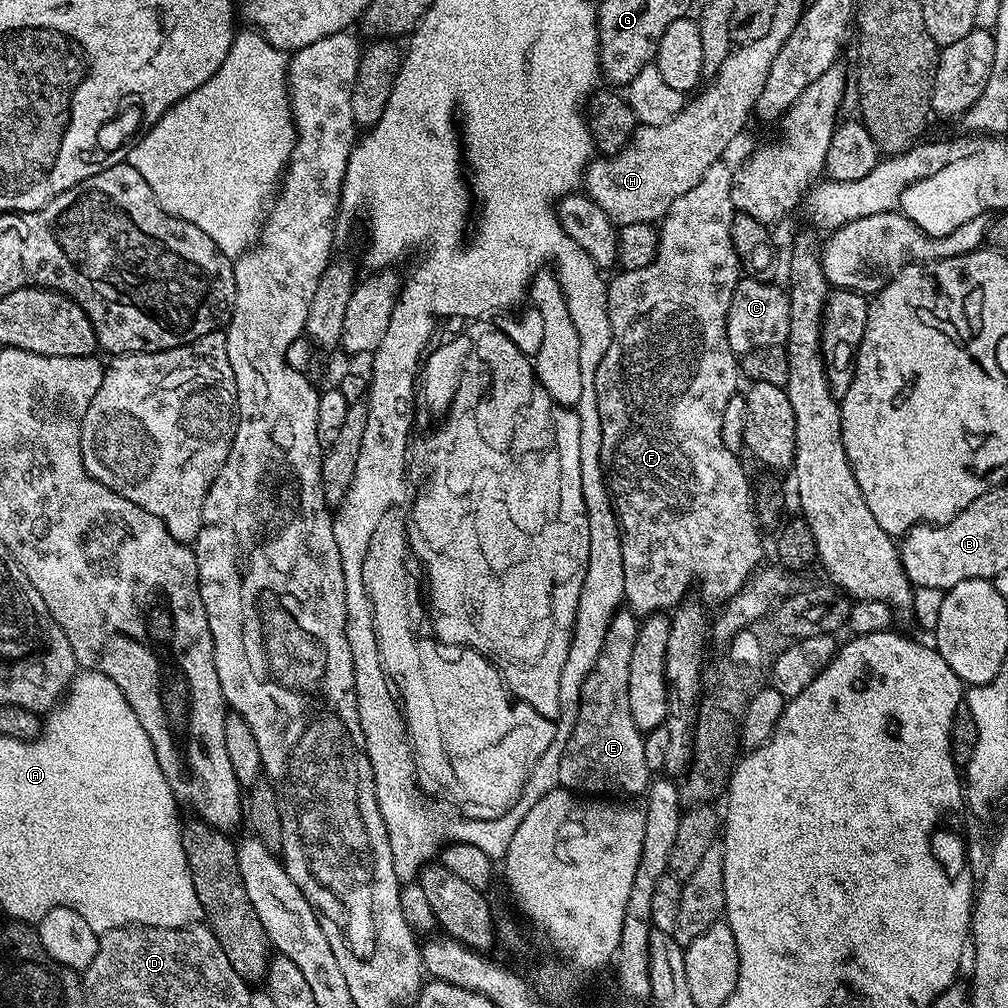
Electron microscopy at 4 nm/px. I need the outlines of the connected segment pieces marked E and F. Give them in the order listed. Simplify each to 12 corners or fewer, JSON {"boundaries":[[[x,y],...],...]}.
{"boundaries":[[[617,611],[558,766],[570,792],[647,793],[630,714],[637,617]],[[721,162],[607,281],[598,443],[624,599],[761,567],[722,440],[740,260]]]}

